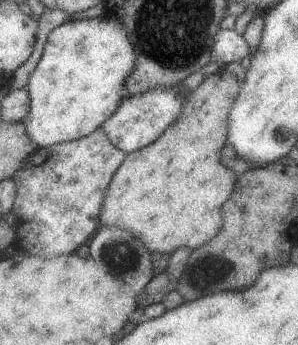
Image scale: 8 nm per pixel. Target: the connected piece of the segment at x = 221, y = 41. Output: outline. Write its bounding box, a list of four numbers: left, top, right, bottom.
[210,28,251,67]

